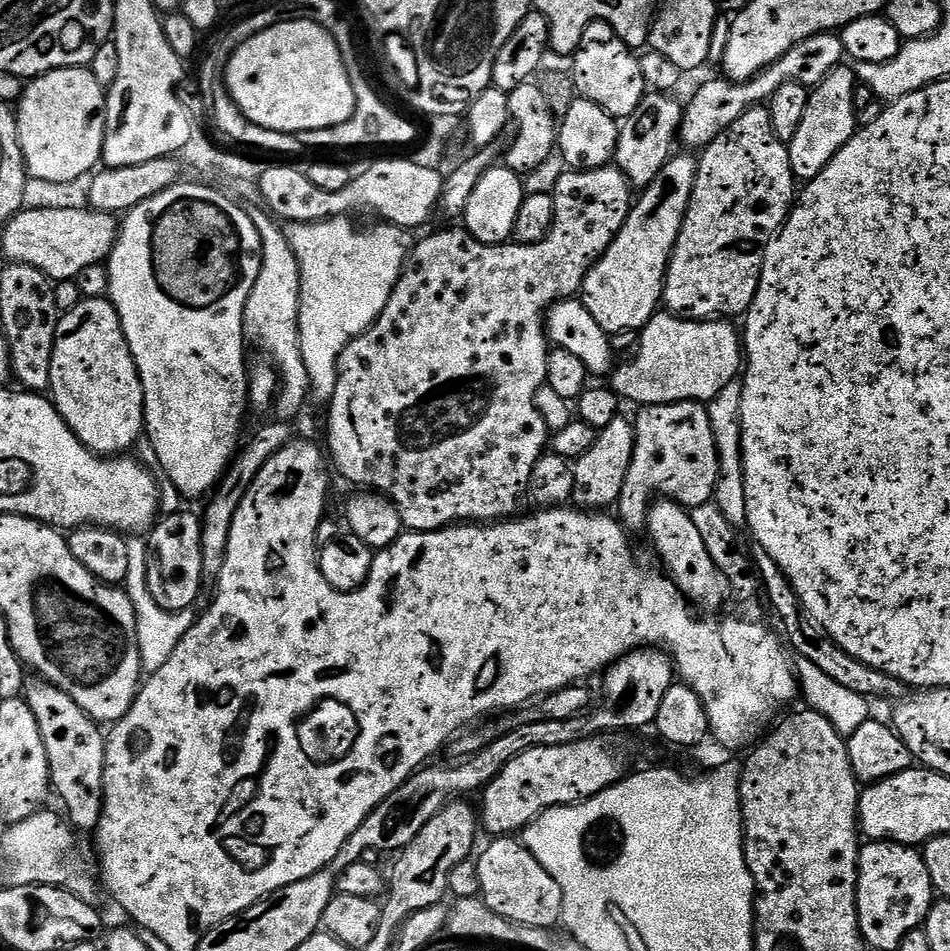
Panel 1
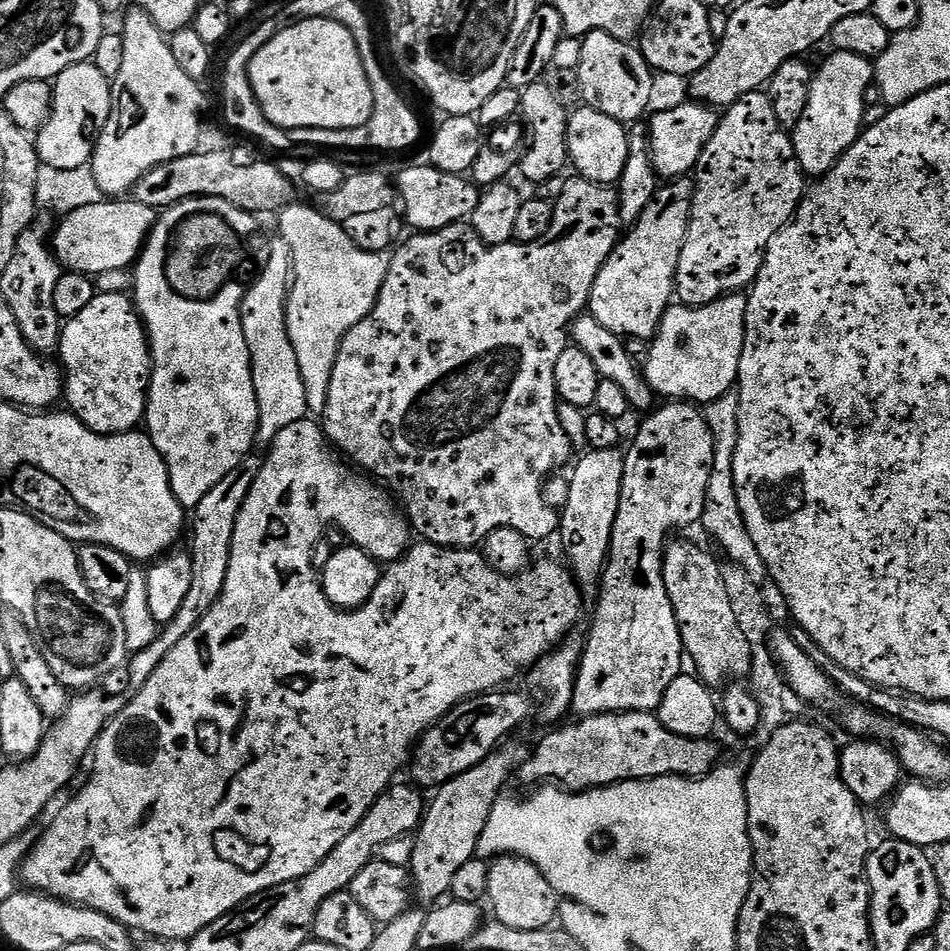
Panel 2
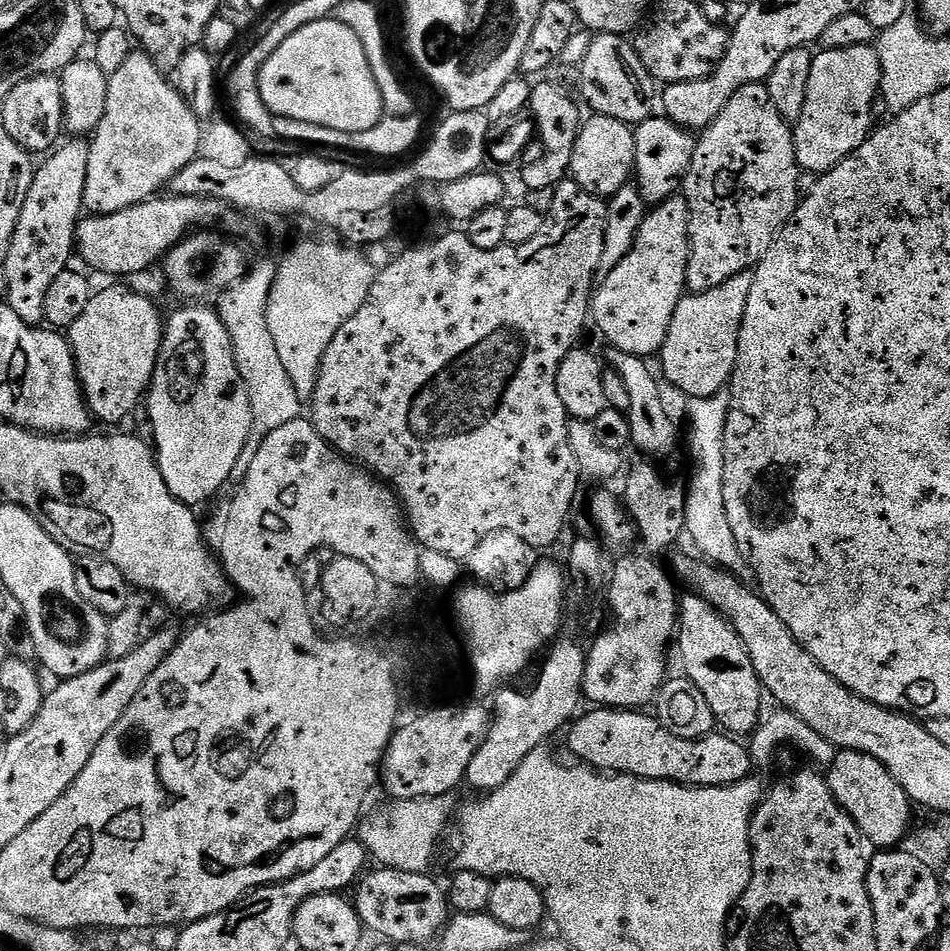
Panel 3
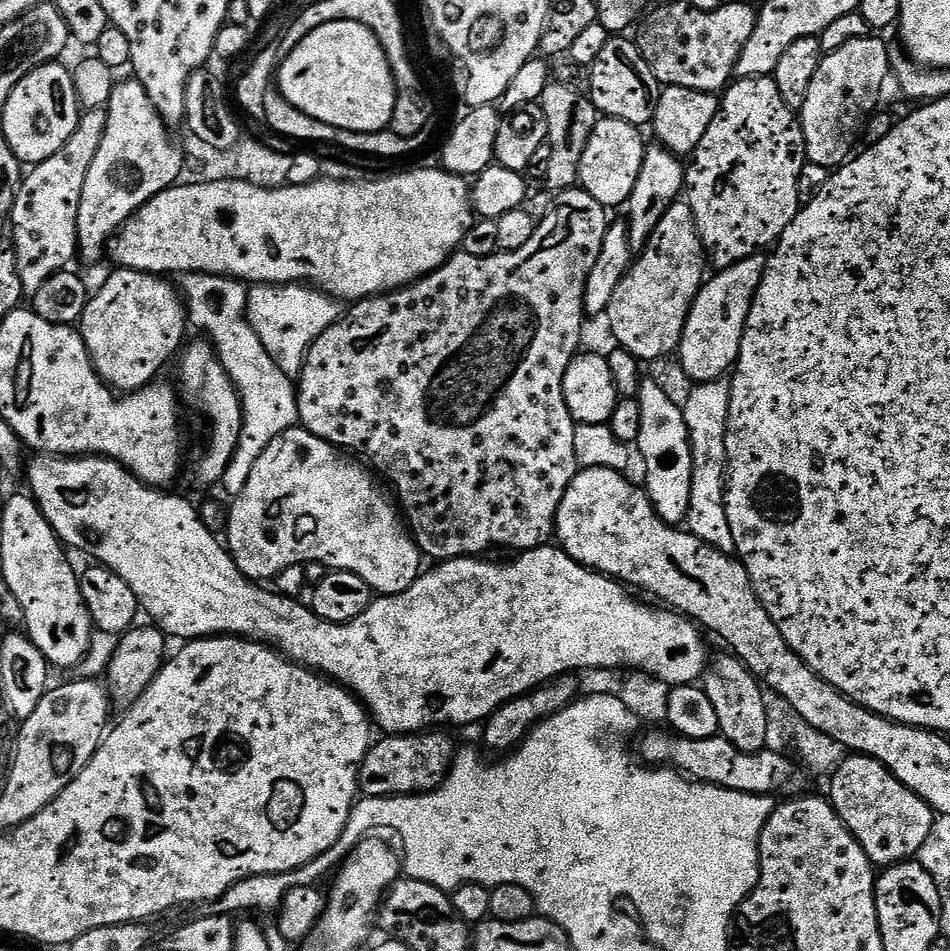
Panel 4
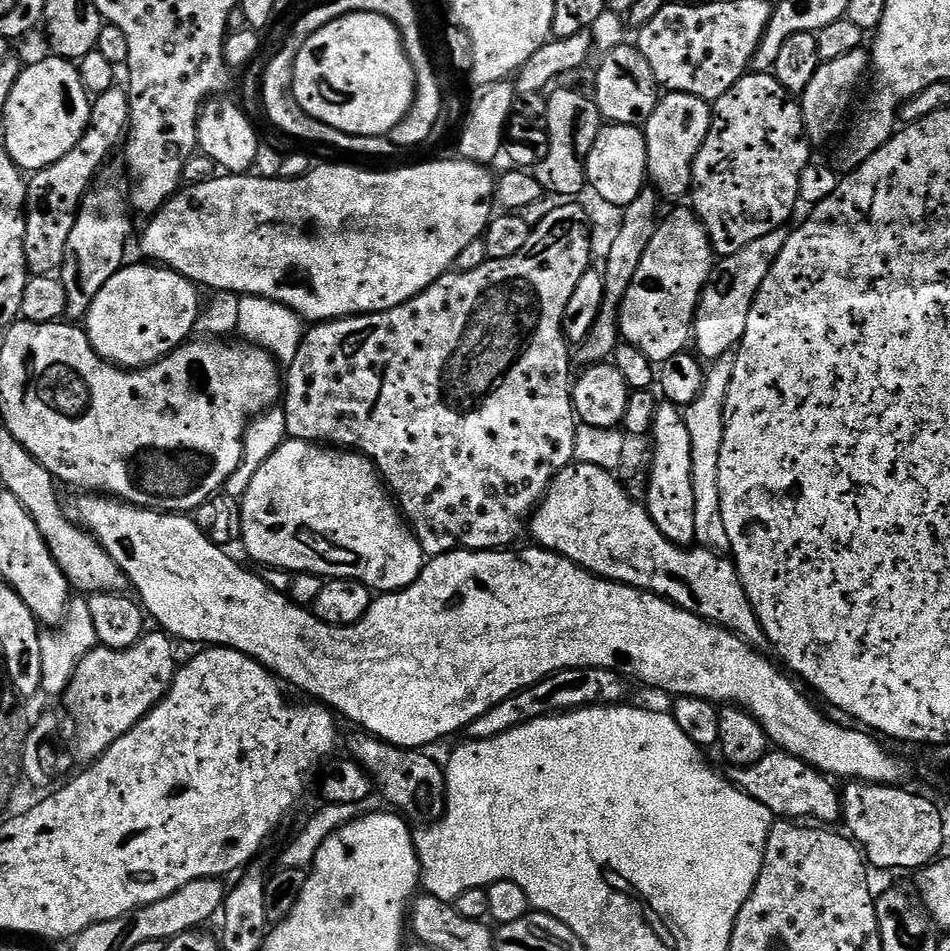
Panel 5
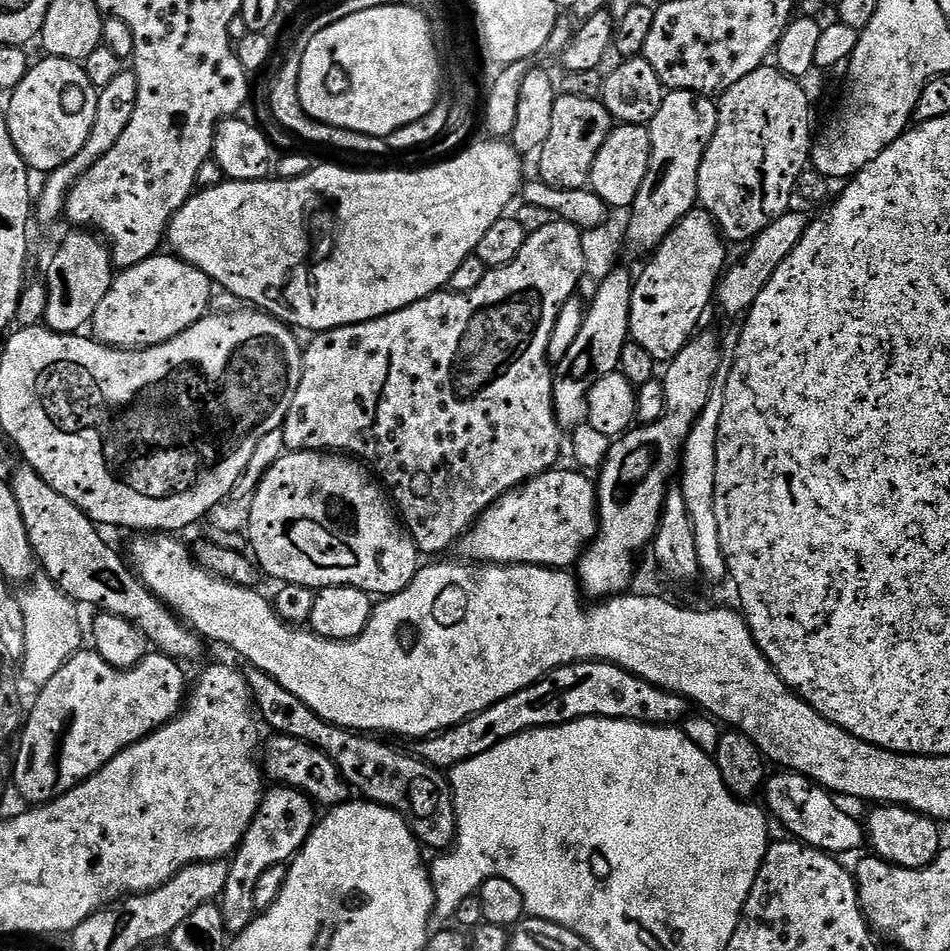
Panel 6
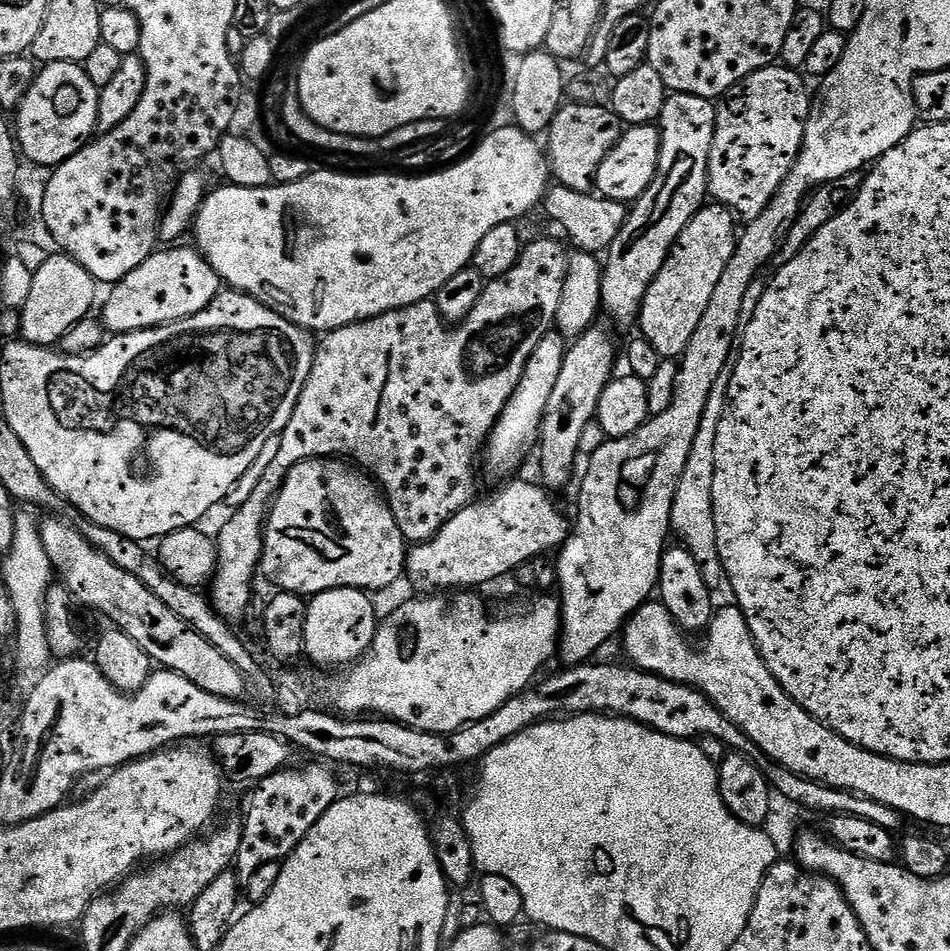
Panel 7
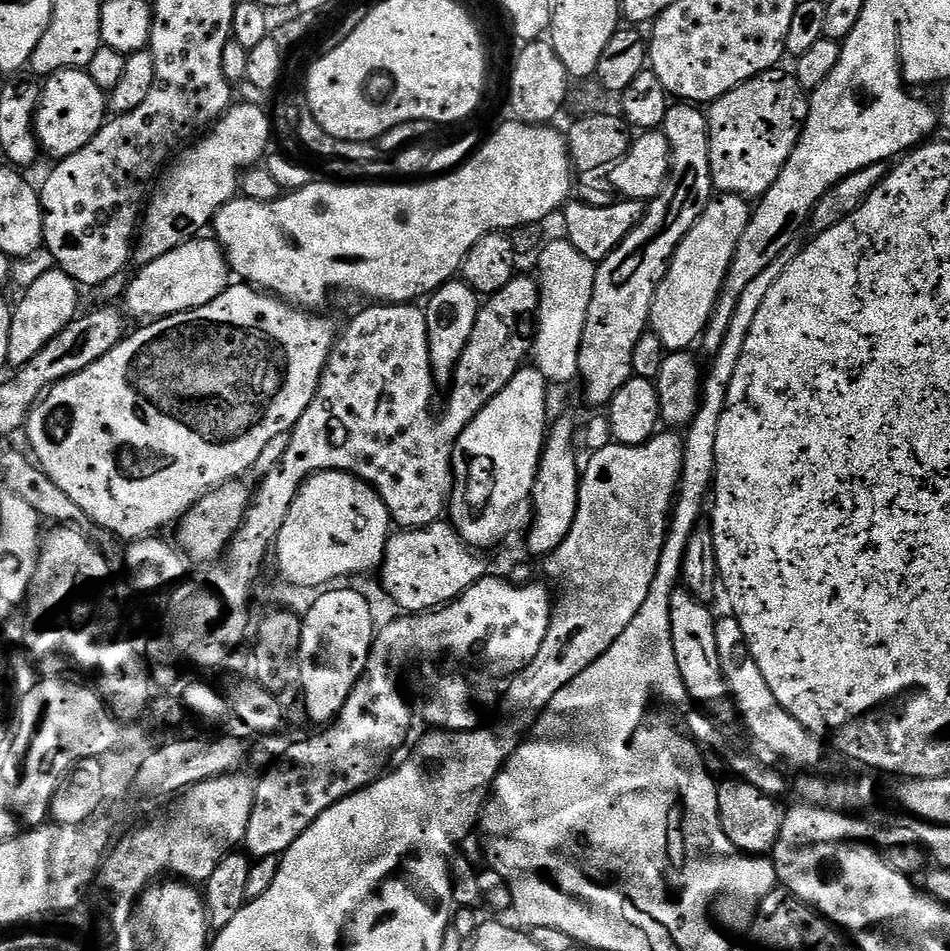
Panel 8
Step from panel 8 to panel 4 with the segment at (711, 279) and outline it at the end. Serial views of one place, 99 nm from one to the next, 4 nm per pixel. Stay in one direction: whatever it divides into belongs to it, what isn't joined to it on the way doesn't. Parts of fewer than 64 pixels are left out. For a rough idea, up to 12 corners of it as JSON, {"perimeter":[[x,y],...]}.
{"perimeter":[[686,202],[662,214],[606,313],[641,362],[680,347],[706,257]]}

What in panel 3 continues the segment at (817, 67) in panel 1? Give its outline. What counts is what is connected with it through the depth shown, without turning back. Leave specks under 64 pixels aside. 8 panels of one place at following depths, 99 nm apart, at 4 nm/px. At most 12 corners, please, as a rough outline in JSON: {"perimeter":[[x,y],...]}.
{"perimeter":[[664,114],[634,128],[649,206],[681,191],[697,137]]}

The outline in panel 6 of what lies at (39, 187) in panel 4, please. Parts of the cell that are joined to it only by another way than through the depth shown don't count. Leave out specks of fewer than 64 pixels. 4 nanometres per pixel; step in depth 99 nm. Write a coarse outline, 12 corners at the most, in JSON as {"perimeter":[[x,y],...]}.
{"perimeter":[[121,70],[99,89],[94,126],[70,162],[47,173],[34,216],[65,215],[78,178],[122,138],[134,118],[138,78]]}

